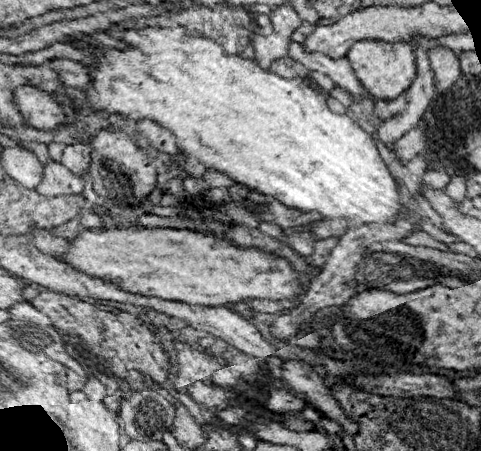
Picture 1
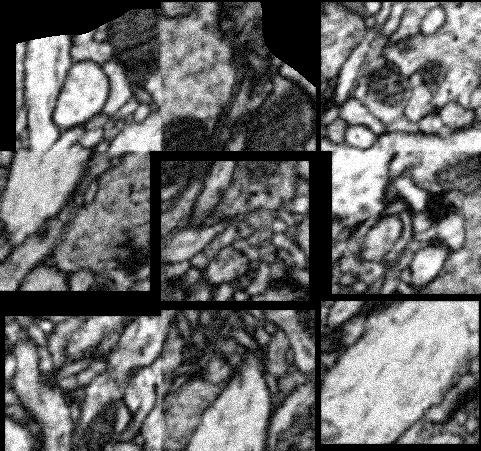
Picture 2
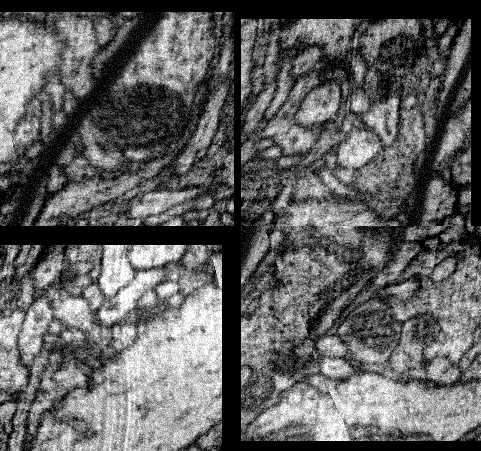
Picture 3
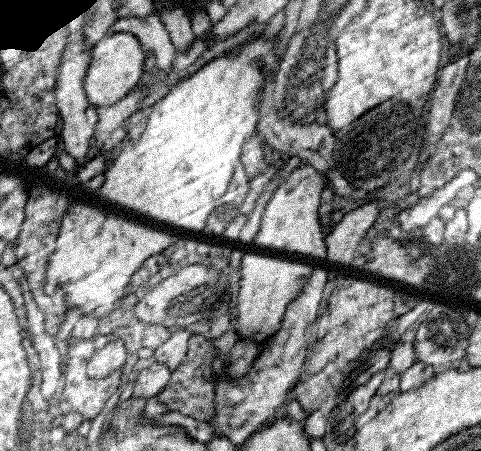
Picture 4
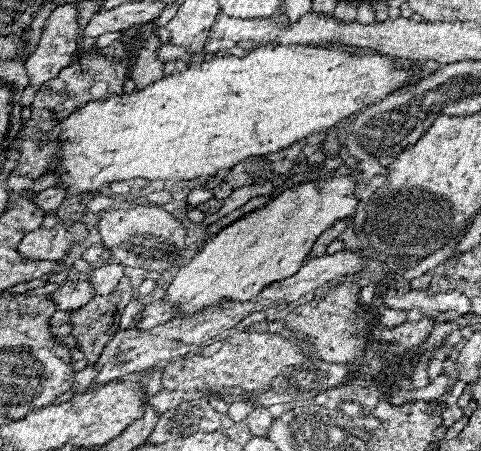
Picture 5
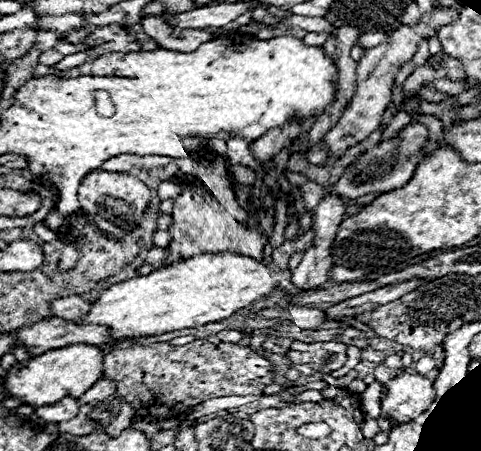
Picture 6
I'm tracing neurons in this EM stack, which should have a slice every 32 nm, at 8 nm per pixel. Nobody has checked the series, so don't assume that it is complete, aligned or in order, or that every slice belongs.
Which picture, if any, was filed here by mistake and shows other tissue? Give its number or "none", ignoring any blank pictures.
none

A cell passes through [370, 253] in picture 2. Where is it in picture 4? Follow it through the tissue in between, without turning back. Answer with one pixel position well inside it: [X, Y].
[107, 359]

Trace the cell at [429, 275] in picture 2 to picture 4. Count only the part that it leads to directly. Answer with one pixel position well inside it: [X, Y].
[154, 379]

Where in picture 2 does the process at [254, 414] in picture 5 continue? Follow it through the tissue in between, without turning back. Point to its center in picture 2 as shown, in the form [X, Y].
[353, 113]

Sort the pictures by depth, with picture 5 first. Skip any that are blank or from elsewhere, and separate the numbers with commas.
5, 4, 1, 3, 2, 6

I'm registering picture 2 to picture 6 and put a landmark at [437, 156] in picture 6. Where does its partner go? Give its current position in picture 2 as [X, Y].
[129, 382]

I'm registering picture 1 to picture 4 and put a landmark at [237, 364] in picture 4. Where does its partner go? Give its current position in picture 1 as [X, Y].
[53, 244]

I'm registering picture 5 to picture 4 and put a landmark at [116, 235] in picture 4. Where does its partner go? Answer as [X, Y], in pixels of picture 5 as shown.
[127, 143]

